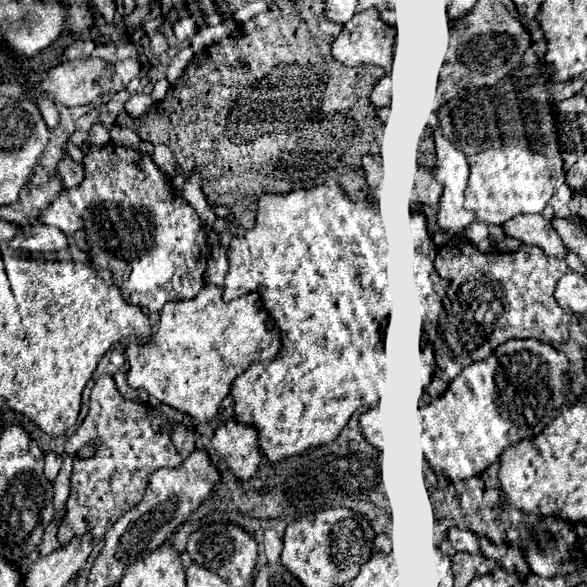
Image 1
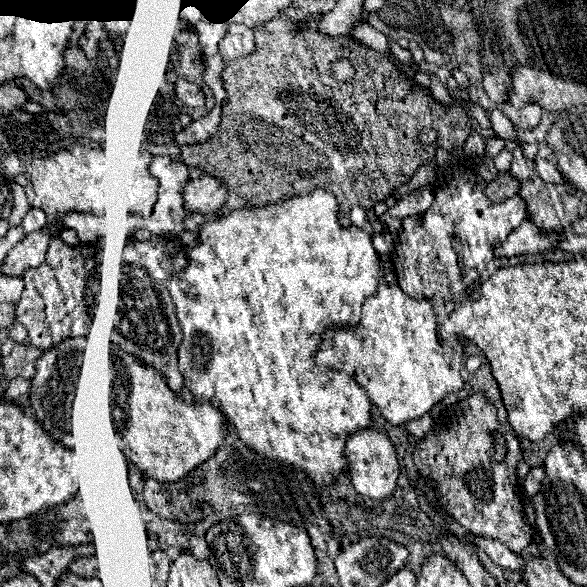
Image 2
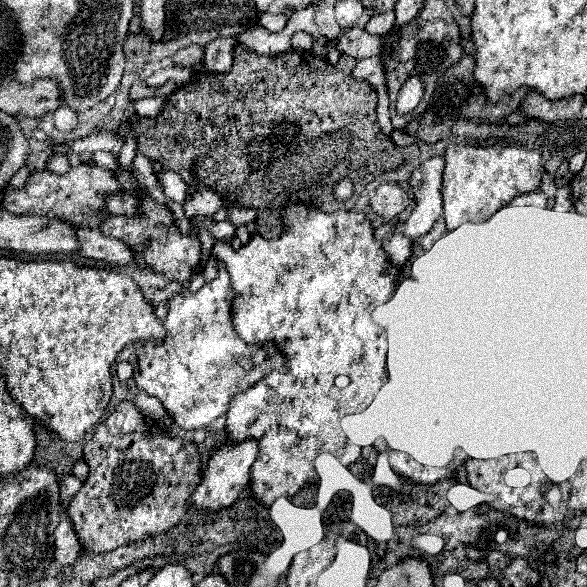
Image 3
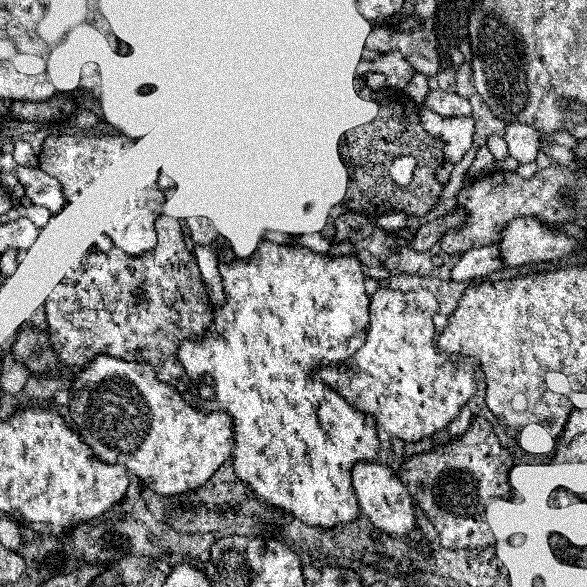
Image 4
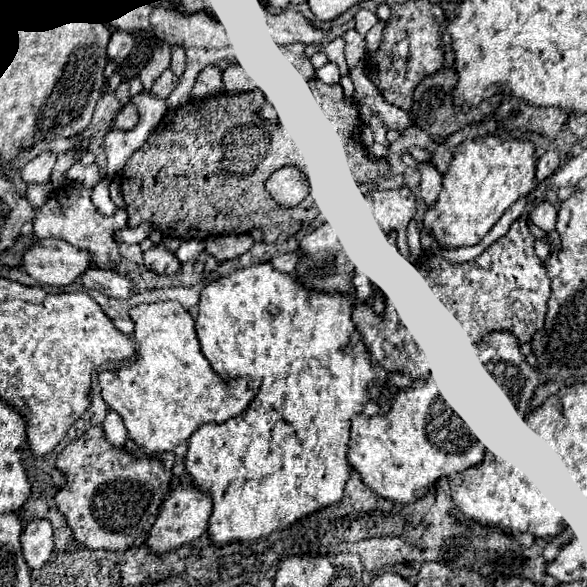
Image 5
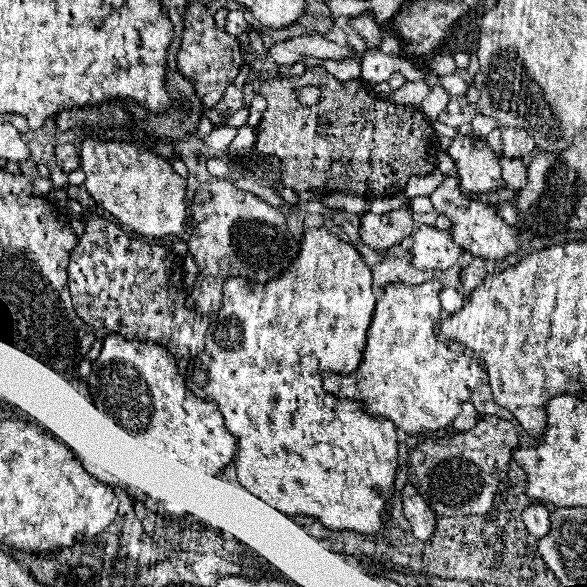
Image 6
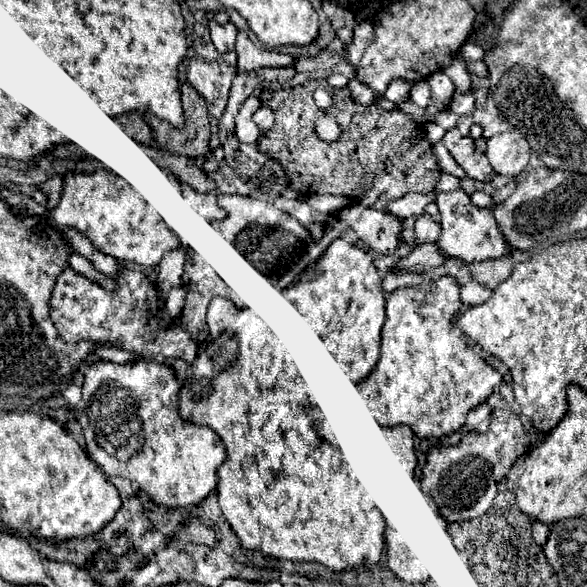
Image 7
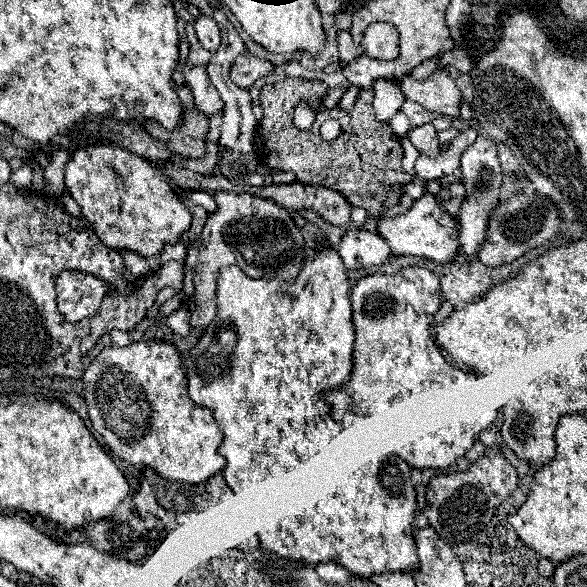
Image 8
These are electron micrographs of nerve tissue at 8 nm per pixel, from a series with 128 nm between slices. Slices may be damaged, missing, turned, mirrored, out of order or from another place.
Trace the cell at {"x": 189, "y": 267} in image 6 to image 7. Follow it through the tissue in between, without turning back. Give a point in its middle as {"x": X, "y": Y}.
{"x": 175, "y": 302}

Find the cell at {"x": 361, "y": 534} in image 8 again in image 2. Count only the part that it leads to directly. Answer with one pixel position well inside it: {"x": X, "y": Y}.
{"x": 270, "y": 279}

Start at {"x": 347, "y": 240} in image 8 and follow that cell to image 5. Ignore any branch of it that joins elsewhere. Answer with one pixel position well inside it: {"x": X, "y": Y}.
{"x": 113, "y": 286}

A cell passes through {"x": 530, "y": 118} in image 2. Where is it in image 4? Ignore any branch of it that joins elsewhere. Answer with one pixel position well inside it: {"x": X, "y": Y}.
{"x": 522, "y": 141}

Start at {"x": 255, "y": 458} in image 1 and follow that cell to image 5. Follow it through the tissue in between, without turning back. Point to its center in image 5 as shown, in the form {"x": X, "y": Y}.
{"x": 184, "y": 516}

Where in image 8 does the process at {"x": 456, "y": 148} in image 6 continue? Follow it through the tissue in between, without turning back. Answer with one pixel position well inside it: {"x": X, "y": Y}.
{"x": 425, "y": 140}

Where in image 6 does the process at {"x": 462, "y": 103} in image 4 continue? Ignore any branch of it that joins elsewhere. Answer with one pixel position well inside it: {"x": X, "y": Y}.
{"x": 412, "y": 94}

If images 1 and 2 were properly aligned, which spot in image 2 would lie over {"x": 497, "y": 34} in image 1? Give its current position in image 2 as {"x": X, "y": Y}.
{"x": 98, "y": 32}

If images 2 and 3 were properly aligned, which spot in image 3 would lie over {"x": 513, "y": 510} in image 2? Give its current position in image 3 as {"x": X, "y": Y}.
{"x": 93, "y": 510}

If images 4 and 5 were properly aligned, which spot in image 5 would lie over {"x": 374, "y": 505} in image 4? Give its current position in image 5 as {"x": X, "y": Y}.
{"x": 201, "y": 512}

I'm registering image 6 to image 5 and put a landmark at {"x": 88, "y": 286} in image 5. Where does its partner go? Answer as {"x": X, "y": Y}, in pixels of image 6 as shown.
{"x": 476, "y": 255}

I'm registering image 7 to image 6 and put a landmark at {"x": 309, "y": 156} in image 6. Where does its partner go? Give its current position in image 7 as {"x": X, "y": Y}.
{"x": 310, "y": 162}

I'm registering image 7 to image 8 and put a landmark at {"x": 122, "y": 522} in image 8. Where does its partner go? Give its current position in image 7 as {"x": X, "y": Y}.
{"x": 117, "y": 542}

